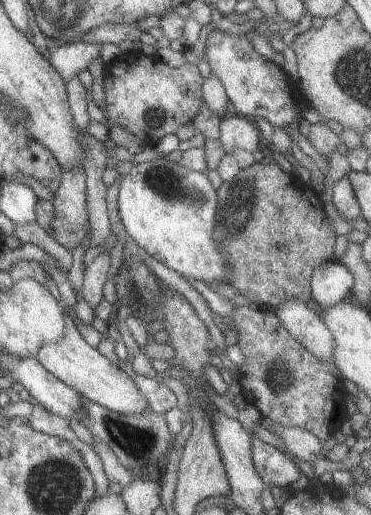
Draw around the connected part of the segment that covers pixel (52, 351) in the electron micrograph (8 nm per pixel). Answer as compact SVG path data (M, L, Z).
M63 313L63 319L65 319L65 331L63 331L61 339L57 343L41 345L39 351L35 353L35 359L41 363L41 367L45 371L49 371L53 377L57 377L59 381L63 381L67 387L75 389L79 393L79 397L85 397L113 413L133 415L133 413L141 413L141 409L147 409L147 403L143 401L139 389L133 385L129 373L123 371L121 367L109 363L103 355L97 353L97 349L89 347L79 337L69 313Z

